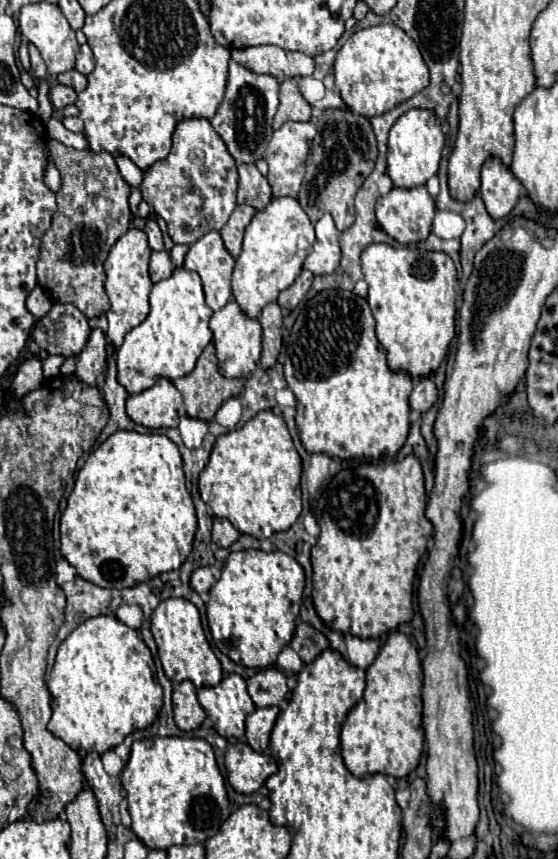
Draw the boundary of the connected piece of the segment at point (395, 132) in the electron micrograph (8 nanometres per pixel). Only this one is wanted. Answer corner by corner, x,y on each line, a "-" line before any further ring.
411,108
393,124
389,132
387,174
399,188
415,188
425,184
439,170
441,152
445,146
445,134
439,118
429,108

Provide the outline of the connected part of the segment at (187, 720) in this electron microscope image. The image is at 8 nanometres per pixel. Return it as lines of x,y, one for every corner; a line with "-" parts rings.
183,680
175,690
173,690
173,718
175,724
189,732
195,730
203,724
205,720
205,712
197,700
195,694
195,686
191,684
191,680

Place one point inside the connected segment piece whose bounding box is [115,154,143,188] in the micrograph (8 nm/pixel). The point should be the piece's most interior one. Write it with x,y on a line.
133,175

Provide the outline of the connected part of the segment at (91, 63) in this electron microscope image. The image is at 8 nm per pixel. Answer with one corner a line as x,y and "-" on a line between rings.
83,44
79,54
77,54
77,64
75,68
81,72
81,74
91,74
93,68
95,68
95,58
93,58
93,52
89,48
89,44

